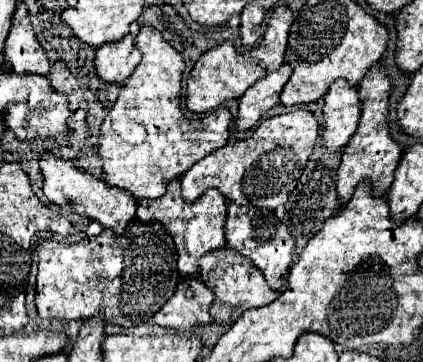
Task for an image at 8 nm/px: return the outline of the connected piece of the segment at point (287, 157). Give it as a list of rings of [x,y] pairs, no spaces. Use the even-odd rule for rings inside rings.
[[[293,109],[291,113],[269,117],[253,131],[251,137],[215,149],[197,161],[181,177],[183,199],[195,201],[207,187],[215,187],[223,191],[229,201],[235,201],[235,205],[277,209],[287,203],[291,189],[295,189],[295,181],[299,181],[307,159],[313,153],[317,135],[319,123],[307,109]]]

